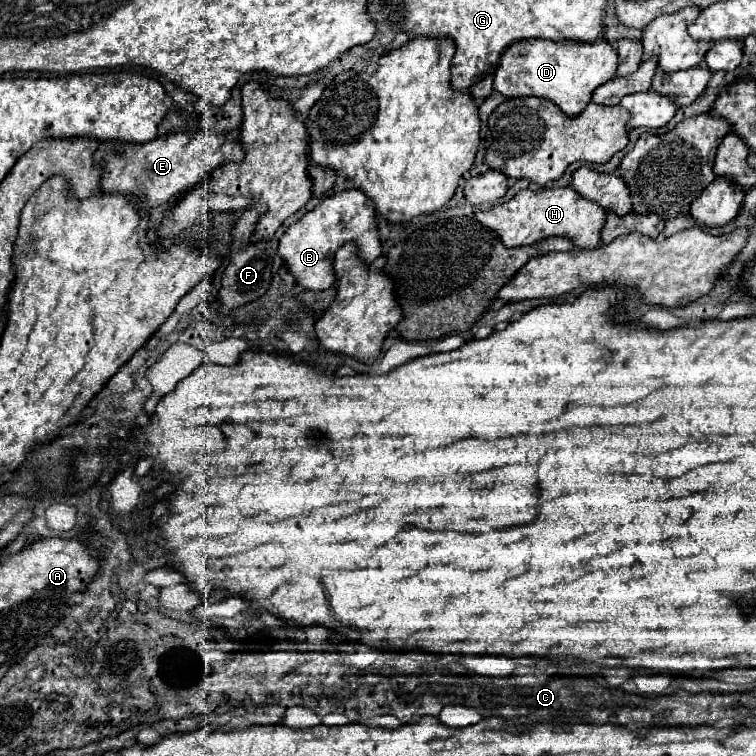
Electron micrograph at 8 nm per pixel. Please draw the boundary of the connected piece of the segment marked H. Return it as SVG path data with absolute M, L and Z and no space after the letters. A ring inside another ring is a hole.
M570 186L546 190L520 190L512 200L490 210L476 210L476 220L494 230L506 248L534 244L550 236L564 236L574 240L576 248L592 250L600 246L600 228L606 222L606 212L600 204L580 198Z

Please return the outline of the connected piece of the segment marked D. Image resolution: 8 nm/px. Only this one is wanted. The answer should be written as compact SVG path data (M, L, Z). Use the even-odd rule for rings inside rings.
M522 40L502 54L494 72L494 90L506 98L544 98L554 102L566 116L578 116L590 104L592 92L614 78L616 66L618 54L606 40L592 44Z

